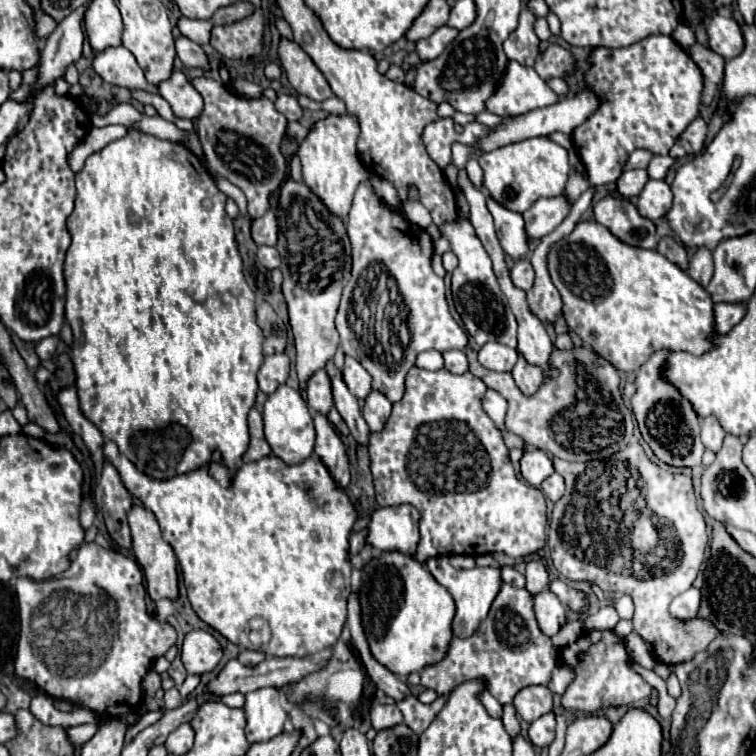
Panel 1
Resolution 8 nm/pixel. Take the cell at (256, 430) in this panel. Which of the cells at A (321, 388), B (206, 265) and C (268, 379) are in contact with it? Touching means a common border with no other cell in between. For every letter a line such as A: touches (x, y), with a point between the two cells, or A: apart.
A: apart
B: touches (249, 434)
C: apart

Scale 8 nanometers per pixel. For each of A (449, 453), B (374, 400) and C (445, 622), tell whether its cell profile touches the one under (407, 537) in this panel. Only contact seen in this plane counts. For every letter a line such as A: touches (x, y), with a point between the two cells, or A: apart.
A: touches (419, 522)
B: apart
C: touches (396, 551)

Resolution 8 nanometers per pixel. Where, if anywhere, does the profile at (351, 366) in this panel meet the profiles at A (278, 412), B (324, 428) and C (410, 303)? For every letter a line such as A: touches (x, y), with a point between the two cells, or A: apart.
A: apart
B: apart
C: touches (364, 368)

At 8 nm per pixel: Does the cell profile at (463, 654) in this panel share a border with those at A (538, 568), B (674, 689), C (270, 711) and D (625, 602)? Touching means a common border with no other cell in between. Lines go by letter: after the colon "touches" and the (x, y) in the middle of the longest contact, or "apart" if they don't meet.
A: touches (528, 591)
B: apart
C: apart
D: apart

